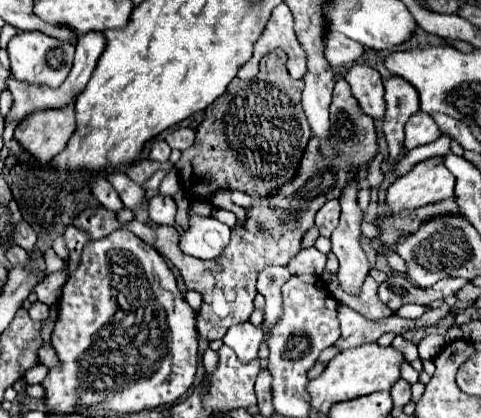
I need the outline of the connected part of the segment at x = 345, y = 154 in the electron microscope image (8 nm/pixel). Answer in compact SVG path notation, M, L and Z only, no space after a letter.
M335 82L333 88L331 142L333 148L337 148L339 152L333 160L319 154L319 140L309 140L307 152L299 162L299 172L295 172L295 180L291 180L291 184L283 184L283 188L275 188L271 196L259 196L255 206L247 208L245 222L231 228L231 242L215 260L187 258L177 248L175 230L169 226L161 226L157 230L151 230L149 226L143 226L139 222L133 222L129 226L131 232L153 244L181 270L187 290L203 294L203 306L197 314L197 330L201 338L209 342L223 338L229 326L249 320L253 312L253 298L257 294L257 274L267 266L287 266L287 262L301 250L301 240L305 232L313 226L313 218L323 202L329 198L339 198L341 188L351 178L351 174L355 174L359 166L367 164L375 156L377 136L373 120L359 108L359 102L351 96L351 88L347 82Z

